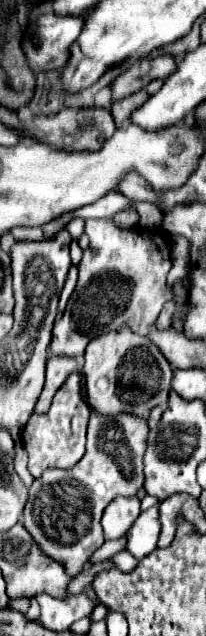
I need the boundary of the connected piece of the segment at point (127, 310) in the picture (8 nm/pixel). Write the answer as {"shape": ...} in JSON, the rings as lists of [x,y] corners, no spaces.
{"shape":[[[88,219],[84,225],[84,231],[90,239],[90,247],[84,251],[84,257],[78,265],[78,285],[68,301],[68,307],[60,321],[54,323],[52,331],[52,341],[50,341],[50,351],[52,355],[66,355],[66,357],[82,357],[86,351],[86,345],[108,331],[120,331],[122,325],[128,325],[132,331],[140,335],[148,335],[158,319],[160,309],[164,307],[166,301],[174,299],[172,287],[168,285],[166,277],[172,269],[172,259],[170,259],[170,249],[168,243],[152,235],[150,231],[142,227],[134,229],[120,229],[112,219]]]}

